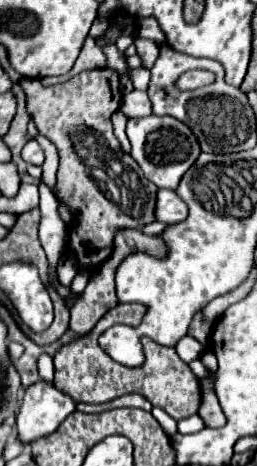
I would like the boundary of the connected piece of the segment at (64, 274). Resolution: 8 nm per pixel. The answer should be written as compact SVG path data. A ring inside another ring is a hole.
M61 260L59 262L59 268L57 268L57 278L63 286L71 286L73 278L77 276L77 270L75 270L75 264L71 264L69 260Z

